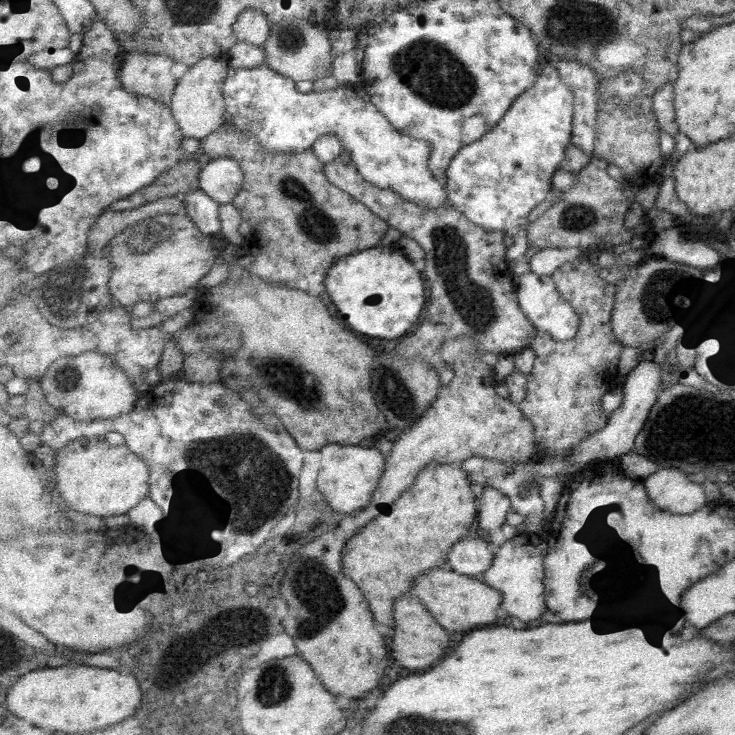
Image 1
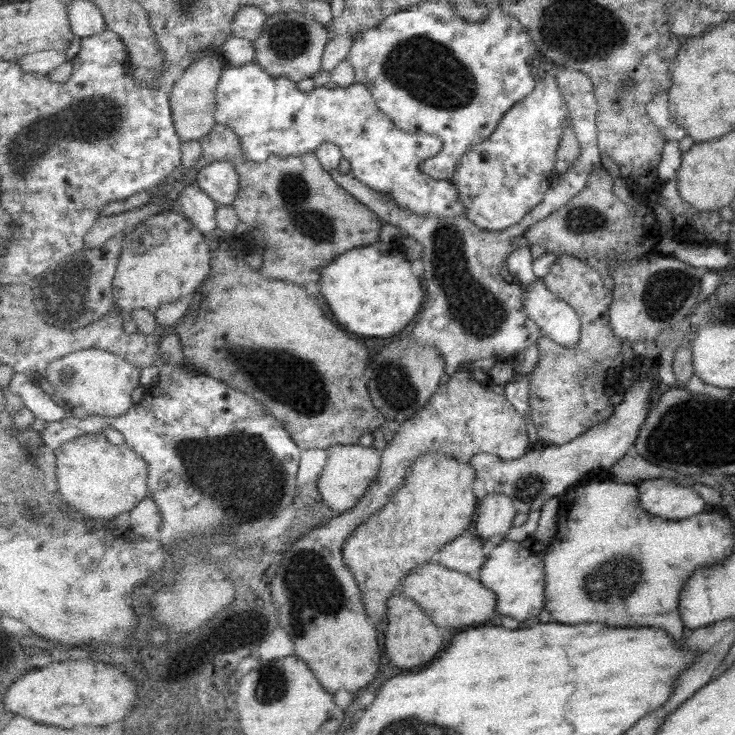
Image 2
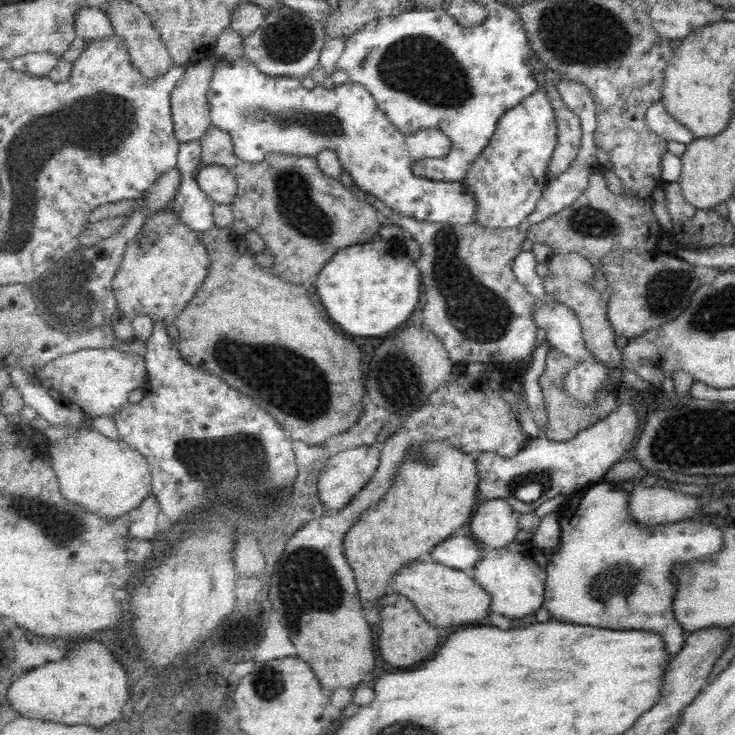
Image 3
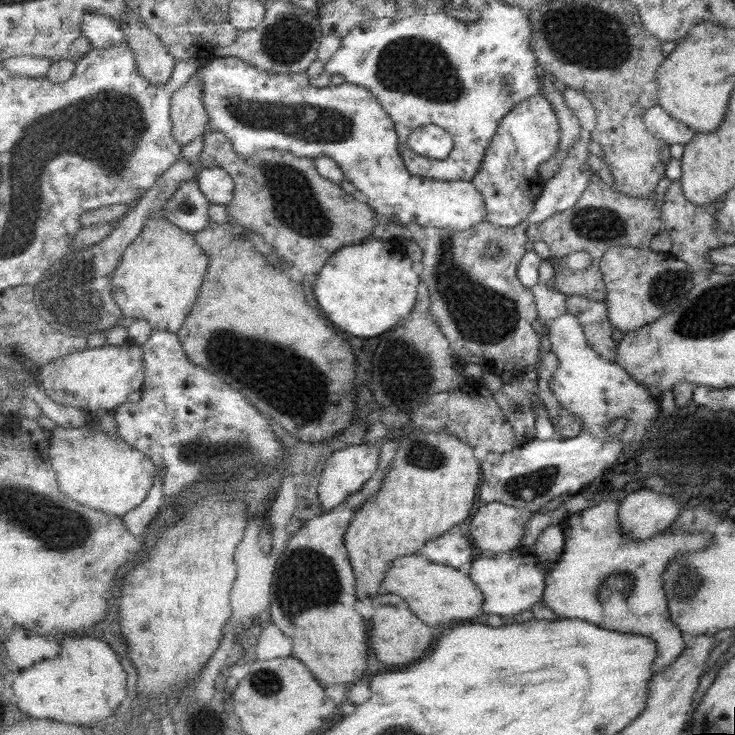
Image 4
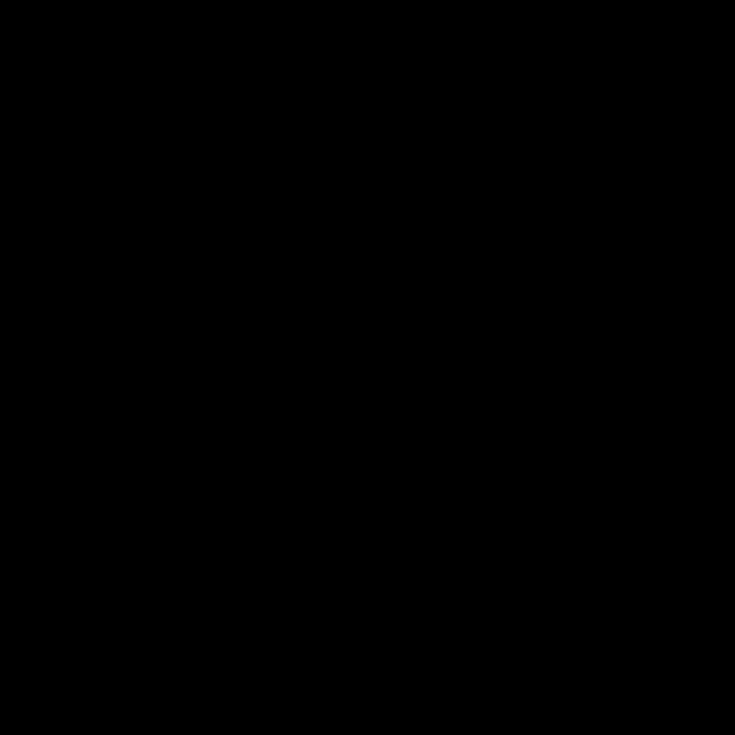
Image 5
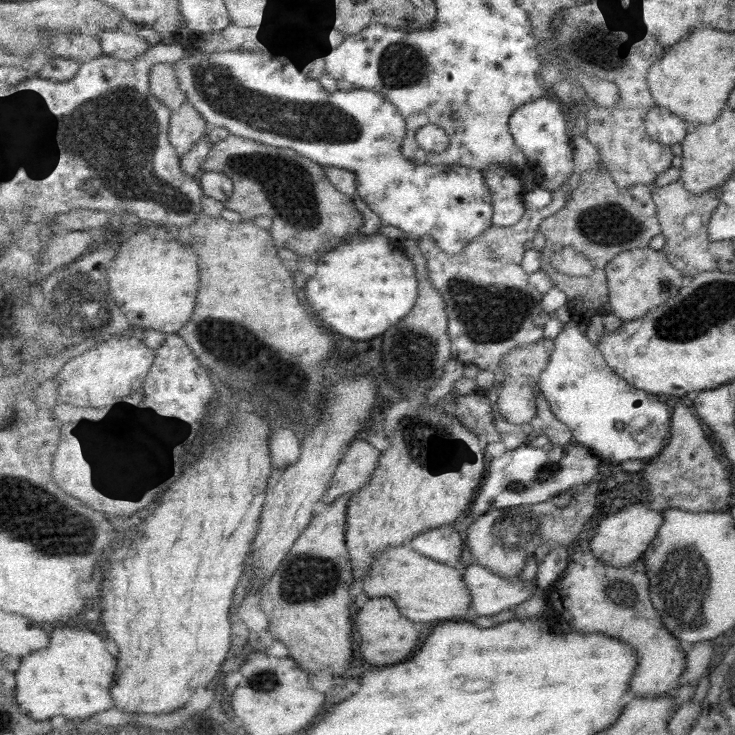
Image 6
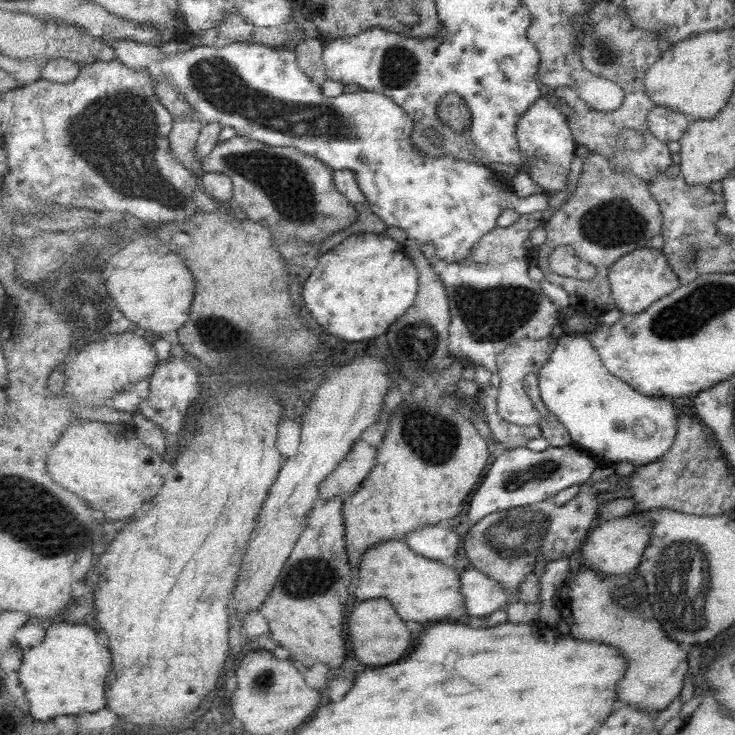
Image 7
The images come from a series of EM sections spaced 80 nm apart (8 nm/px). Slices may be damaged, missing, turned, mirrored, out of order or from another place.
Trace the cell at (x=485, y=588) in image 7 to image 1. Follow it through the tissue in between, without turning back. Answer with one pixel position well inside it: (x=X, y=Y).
(x=519, y=572)

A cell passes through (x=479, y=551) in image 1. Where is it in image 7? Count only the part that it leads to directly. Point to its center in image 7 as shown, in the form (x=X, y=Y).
(x=434, y=542)

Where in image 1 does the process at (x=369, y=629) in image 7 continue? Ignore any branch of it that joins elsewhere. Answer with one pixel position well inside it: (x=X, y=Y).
(x=421, y=640)

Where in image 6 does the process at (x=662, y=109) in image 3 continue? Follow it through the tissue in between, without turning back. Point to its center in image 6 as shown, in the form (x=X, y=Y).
(x=665, y=126)

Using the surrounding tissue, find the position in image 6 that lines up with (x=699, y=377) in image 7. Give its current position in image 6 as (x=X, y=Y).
(x=699, y=377)

